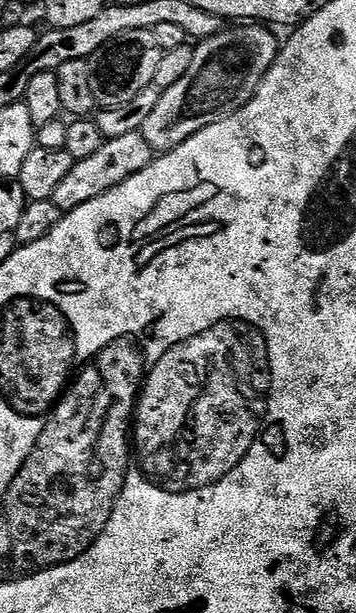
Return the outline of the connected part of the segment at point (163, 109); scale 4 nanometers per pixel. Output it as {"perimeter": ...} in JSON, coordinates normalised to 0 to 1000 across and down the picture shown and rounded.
{"perimeter":[[[683,36],[669,42],[629,44],[626,51],[545,73],[548,86],[531,114],[508,126],[508,134],[449,148],[441,173],[407,197],[402,223],[438,251],[486,246],[497,238],[508,238],[508,232],[542,225],[542,219],[576,212],[615,196],[629,196],[657,183],[677,181],[716,158],[744,121],[756,121],[756,114],[772,106],[772,98],[784,91],[789,65],[761,52],[770,51],[736,38]]]}

